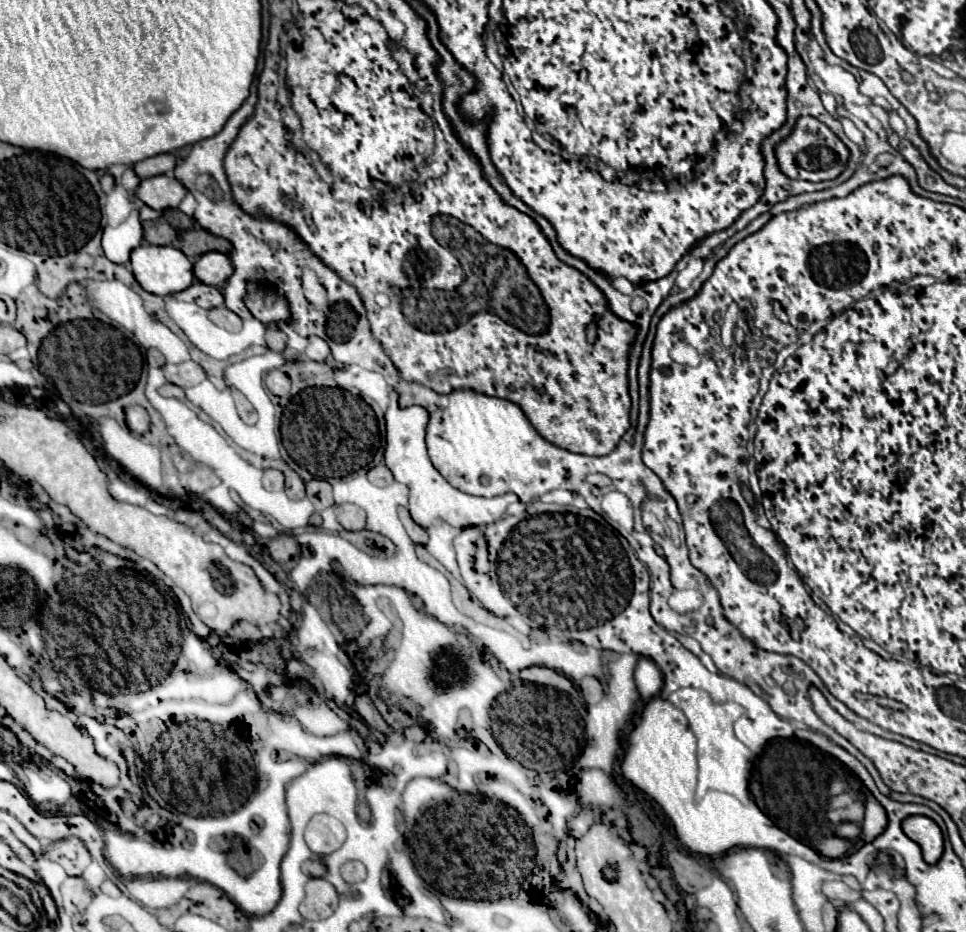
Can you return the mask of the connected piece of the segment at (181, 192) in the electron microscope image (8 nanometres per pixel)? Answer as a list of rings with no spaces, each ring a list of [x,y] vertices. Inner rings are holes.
[[[162,174],[162,176],[152,176],[142,180],[136,194],[150,208],[166,210],[166,208],[178,208],[178,204],[184,200],[188,190],[172,174]]]

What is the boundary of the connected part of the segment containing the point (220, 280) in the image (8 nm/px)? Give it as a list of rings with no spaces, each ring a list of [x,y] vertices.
[[[206,252],[194,262],[194,276],[210,286],[222,288],[226,280],[232,276],[234,266],[228,258],[228,254],[222,252]]]

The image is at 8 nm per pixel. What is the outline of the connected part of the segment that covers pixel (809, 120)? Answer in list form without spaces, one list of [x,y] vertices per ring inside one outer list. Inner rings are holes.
[[[802,116],[798,118],[794,132],[776,148],[776,156],[778,156],[778,164],[782,172],[788,178],[822,182],[822,180],[834,180],[844,172],[850,160],[850,150],[826,124],[822,124],[820,120],[812,116]]]

